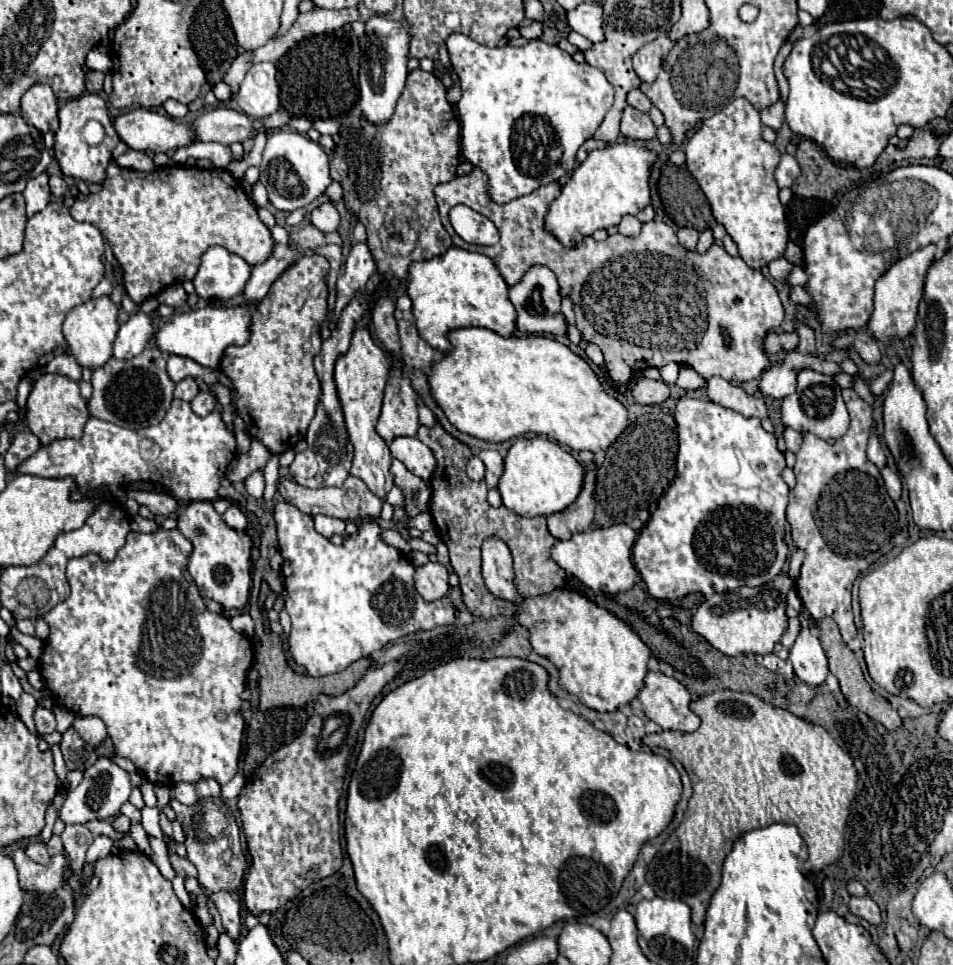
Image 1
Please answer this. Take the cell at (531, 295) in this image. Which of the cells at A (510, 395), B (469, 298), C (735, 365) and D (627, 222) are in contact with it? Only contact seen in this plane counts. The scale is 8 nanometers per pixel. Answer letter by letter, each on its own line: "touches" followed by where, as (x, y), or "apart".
A: touches (537, 333)
B: touches (512, 306)
C: touches (550, 270)
D: apart

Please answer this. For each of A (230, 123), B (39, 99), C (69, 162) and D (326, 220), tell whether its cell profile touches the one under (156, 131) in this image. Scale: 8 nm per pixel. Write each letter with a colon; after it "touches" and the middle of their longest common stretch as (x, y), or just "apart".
A: touches (192, 129)
B: apart
C: touches (114, 129)
D: apart

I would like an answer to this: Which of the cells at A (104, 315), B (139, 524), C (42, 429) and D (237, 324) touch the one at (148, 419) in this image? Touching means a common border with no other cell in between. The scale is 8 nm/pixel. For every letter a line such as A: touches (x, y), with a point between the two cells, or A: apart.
A: touches (103, 364)
B: apart
C: touches (88, 409)
D: touches (159, 350)

